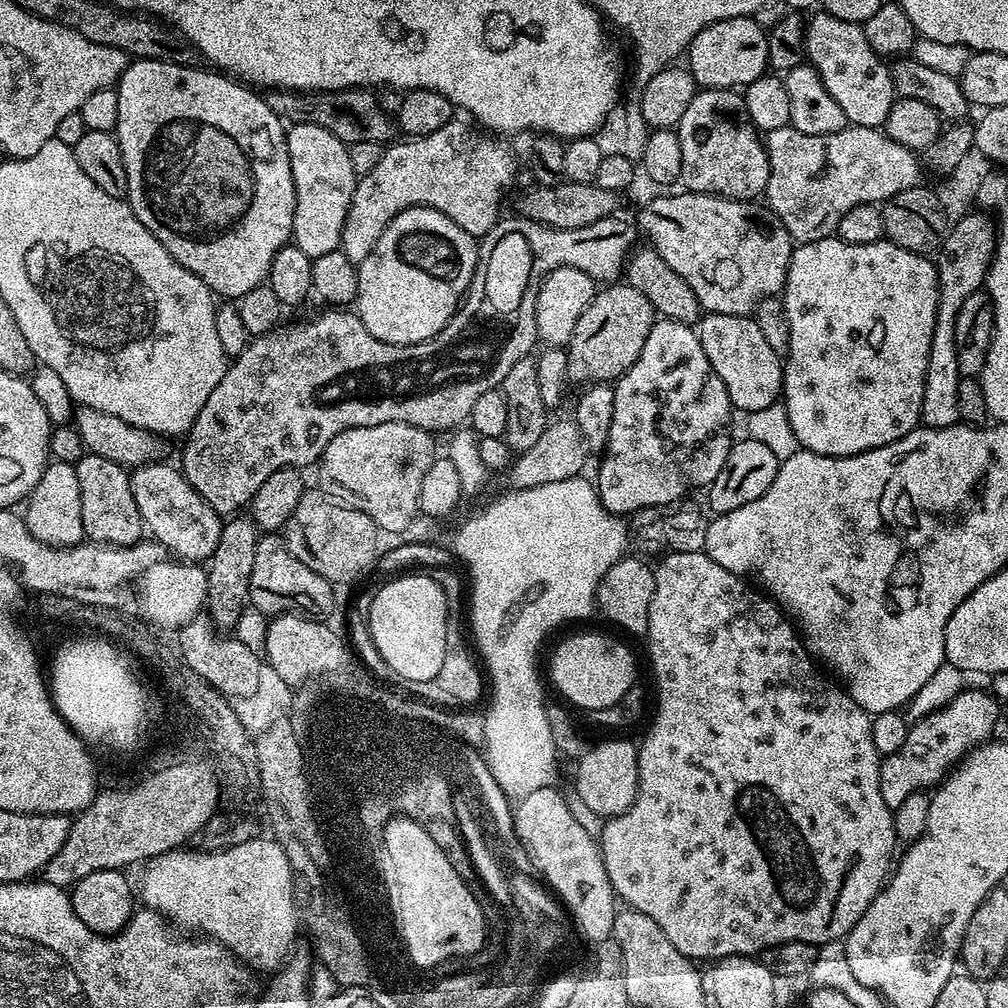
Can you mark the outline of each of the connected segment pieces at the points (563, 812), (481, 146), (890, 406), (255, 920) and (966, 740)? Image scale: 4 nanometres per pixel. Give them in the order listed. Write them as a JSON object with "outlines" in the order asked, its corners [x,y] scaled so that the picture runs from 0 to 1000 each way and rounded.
{"outlines":[[[[555,781],[530,784],[530,788],[522,788],[522,792],[511,795],[510,809],[512,811],[512,827],[524,848],[527,859],[540,868],[539,876],[554,890],[555,896],[562,902],[566,916],[583,933],[598,935],[607,928],[610,909],[613,904],[613,890],[607,884],[607,876],[601,867],[599,852],[595,846],[592,830],[586,829],[577,818],[565,808],[565,800],[561,787],[555,786]]],[[[449,117],[445,123],[438,125],[438,129],[431,129],[431,133],[398,138],[398,143],[390,142],[382,146],[378,160],[371,169],[354,178],[337,237],[337,246],[350,262],[355,264],[368,252],[375,236],[379,236],[379,228],[383,228],[386,220],[405,206],[435,208],[446,215],[451,222],[458,224],[458,228],[462,228],[462,232],[469,236],[479,236],[493,218],[497,217],[496,201],[512,175],[512,155],[506,144],[496,140],[499,138],[465,123],[459,123],[456,117]]],[[[823,233],[808,240],[791,241],[787,245],[776,291],[777,308],[780,319],[783,320],[783,347],[776,361],[778,366],[776,400],[784,415],[784,423],[788,427],[791,441],[797,447],[816,452],[846,452],[852,448],[862,448],[865,444],[885,440],[911,424],[919,379],[919,363],[923,355],[923,339],[931,312],[932,291],[933,281],[928,261],[920,253],[899,248],[880,236],[862,242],[844,242],[828,233]]],[[[253,831],[242,834],[239,837],[229,837],[222,840],[218,844],[199,844],[199,843],[176,843],[174,845],[166,845],[160,849],[152,849],[150,853],[142,858],[143,866],[139,869],[139,881],[137,877],[137,889],[143,892],[142,900],[147,903],[154,903],[163,910],[164,914],[172,915],[176,913],[183,922],[190,927],[201,927],[203,930],[218,934],[231,948],[240,956],[245,956],[247,960],[254,962],[259,956],[262,960],[270,960],[274,962],[279,959],[280,953],[287,947],[286,936],[294,929],[294,921],[296,922],[296,908],[293,899],[293,888],[290,883],[290,869],[292,869],[292,862],[285,854],[285,849],[281,845],[281,841],[275,836],[273,832],[260,833],[260,831]]],[[[960,683],[952,687],[941,698],[930,706],[917,710],[906,717],[899,728],[895,744],[876,751],[873,756],[873,779],[879,800],[888,803],[903,792],[903,788],[928,783],[929,779],[964,745],[965,742],[983,735],[992,714],[993,695],[983,686]]]]}

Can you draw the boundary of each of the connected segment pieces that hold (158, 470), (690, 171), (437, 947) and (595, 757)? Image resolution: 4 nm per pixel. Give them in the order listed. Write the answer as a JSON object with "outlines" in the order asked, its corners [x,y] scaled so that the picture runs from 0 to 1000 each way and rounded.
{"outlines":[[[[156,458],[140,460],[130,465],[127,477],[133,490],[133,499],[137,502],[137,510],[141,514],[146,531],[160,545],[173,548],[183,558],[202,558],[212,550],[216,542],[220,513],[213,508],[188,482],[182,467],[174,459]]],[[[700,87],[691,90],[688,101],[681,105],[681,113],[677,113],[677,121],[670,132],[677,145],[675,179],[682,189],[707,190],[709,194],[723,194],[725,198],[739,200],[746,200],[749,194],[759,193],[764,177],[762,151],[758,147],[755,132],[744,121],[744,113],[740,113],[738,97],[733,90],[725,87]]],[[[394,810],[386,813],[382,817],[385,818],[381,821],[381,842],[378,843],[377,849],[375,848],[375,867],[379,872],[381,884],[385,885],[390,893],[393,893],[392,897],[390,897],[390,906],[393,908],[394,917],[398,916],[401,918],[402,929],[405,930],[405,941],[407,941],[408,946],[410,946],[418,956],[428,956],[430,953],[437,951],[438,948],[448,947],[450,944],[467,943],[468,940],[472,940],[472,938],[476,937],[477,920],[481,916],[478,903],[475,902],[474,895],[470,893],[470,889],[464,882],[460,872],[450,863],[450,859],[446,857],[444,850],[438,842],[431,836],[426,822],[422,820],[417,813],[403,810]]],[[[599,734],[582,743],[570,755],[571,782],[569,788],[600,812],[616,810],[629,796],[633,784],[633,742],[623,734]]]]}

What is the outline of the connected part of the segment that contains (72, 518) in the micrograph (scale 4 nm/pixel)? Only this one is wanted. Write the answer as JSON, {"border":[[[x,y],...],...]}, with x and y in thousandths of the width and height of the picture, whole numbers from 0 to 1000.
{"border":[[[60,456],[45,463],[42,474],[26,493],[28,505],[22,508],[25,522],[38,534],[55,544],[69,544],[84,535],[81,522],[81,486],[77,486],[77,470],[74,459]]]}

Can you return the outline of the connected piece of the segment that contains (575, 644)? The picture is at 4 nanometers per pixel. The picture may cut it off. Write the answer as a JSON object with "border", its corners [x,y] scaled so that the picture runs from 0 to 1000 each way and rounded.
{"border":[[[575,627],[572,631],[562,632],[549,645],[544,663],[548,666],[548,679],[561,690],[559,693],[564,699],[584,702],[587,708],[601,700],[609,700],[609,696],[632,678],[631,655],[626,645],[617,636],[595,627]]]}

